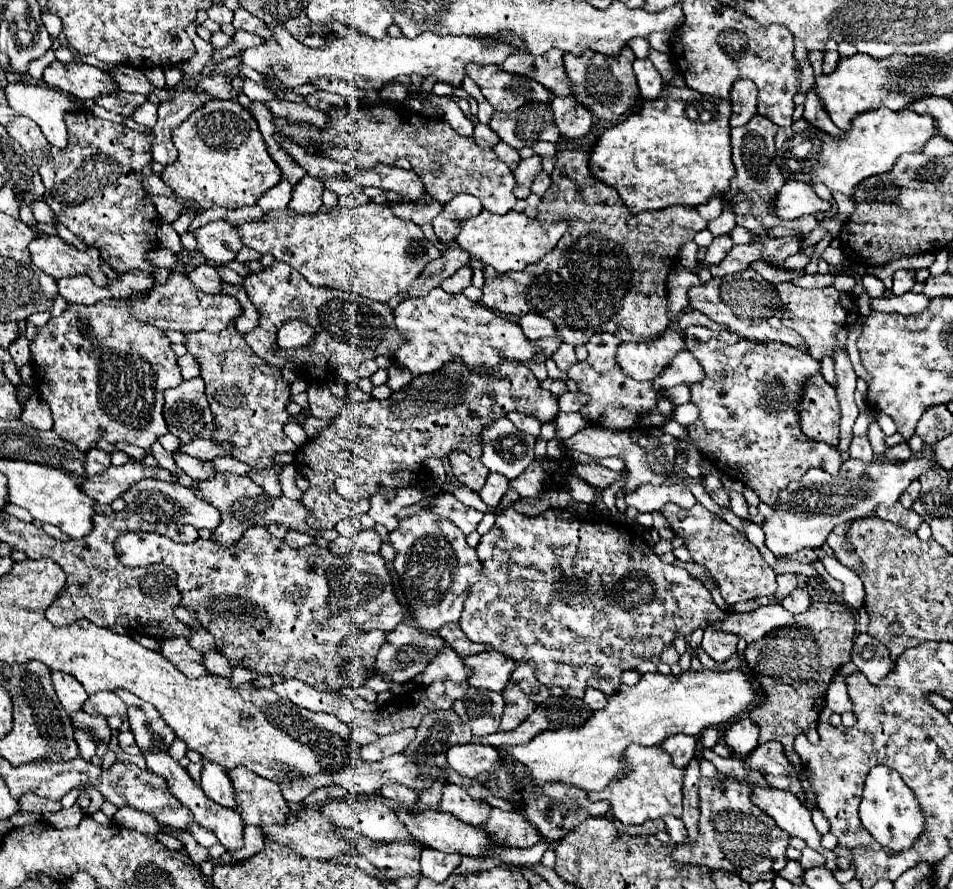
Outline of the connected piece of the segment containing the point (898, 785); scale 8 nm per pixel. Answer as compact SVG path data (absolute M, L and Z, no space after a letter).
M873 767L865 779L865 791L859 803L859 819L863 827L885 847L901 851L909 849L923 829L923 811L911 789L889 767Z

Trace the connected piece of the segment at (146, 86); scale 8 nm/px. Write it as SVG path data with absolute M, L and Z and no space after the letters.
M117 65L113 69L107 71L109 77L113 81L117 81L117 87L121 91L129 91L129 93L141 93L141 95L149 95L155 87L149 83L149 79L135 67L129 65Z

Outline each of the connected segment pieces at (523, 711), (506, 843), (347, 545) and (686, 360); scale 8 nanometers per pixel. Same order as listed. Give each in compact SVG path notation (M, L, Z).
M507 683L501 695L505 699L505 713L501 717L499 731L513 731L535 711L535 703L529 701L529 697L525 697L525 693L513 683Z
M491 809L485 829L495 839L495 843L503 847L533 847L541 839L527 817L517 811L507 813L501 809Z
M337 537L335 541L331 541L329 543L329 549L331 551L335 551L335 553L347 553L347 551L351 551L353 549L353 545L351 545L353 541L349 539L349 537Z
M683 349L681 353L677 353L677 357L673 357L673 361L663 369L663 373L659 373L653 379L653 389L663 393L673 385L679 385L679 383L693 385L703 377L705 377L705 371L701 369L699 361L687 349Z

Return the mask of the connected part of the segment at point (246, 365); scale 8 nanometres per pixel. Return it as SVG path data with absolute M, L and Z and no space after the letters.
M235 321L229 329L221 329L221 333L187 333L185 345L201 365L205 393L211 413L217 419L213 441L229 441L233 445L233 457L257 469L271 467L277 453L297 451L297 445L283 433L283 427L289 423L285 405L291 393L281 377L281 369L267 365L249 349L245 337L235 329Z

